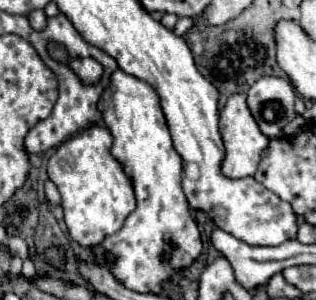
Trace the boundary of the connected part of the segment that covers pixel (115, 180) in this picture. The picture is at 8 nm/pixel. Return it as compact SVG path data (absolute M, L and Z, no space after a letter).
M90 126L58 146L48 160L48 178L62 196L64 220L70 236L80 246L98 246L106 236L122 228L124 220L136 208L134 188L124 166L110 154L112 134L108 128Z

